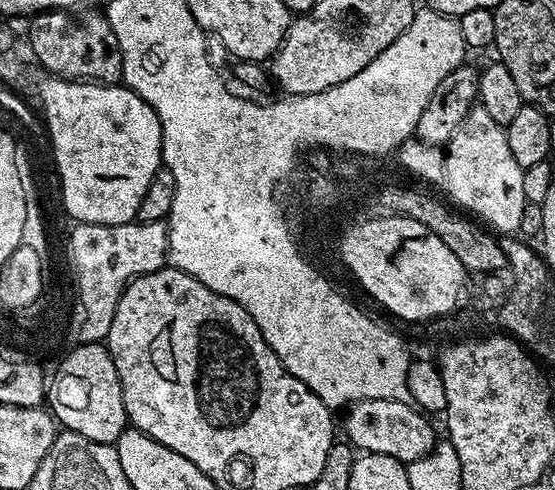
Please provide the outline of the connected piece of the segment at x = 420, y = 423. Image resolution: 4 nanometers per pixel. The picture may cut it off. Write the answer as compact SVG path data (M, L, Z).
M383 398L359 400L356 404L348 405L345 414L346 437L344 436L344 439L362 453L387 454L408 466L414 460L429 455L439 443L439 436L433 429L432 422L429 421L432 419L413 404L404 404L398 400L384 400Z

